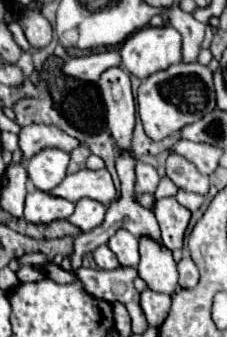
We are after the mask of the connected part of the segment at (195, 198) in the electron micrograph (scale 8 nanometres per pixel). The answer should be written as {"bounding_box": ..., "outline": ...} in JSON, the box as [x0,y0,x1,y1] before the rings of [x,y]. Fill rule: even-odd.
{"bounding_box":[176,189,204,211],"outline":[[[180,189],[178,195],[176,195],[176,201],[178,201],[180,205],[184,205],[188,211],[196,211],[196,209],[200,209],[204,197],[198,195],[198,193],[188,193],[188,191]]]}

